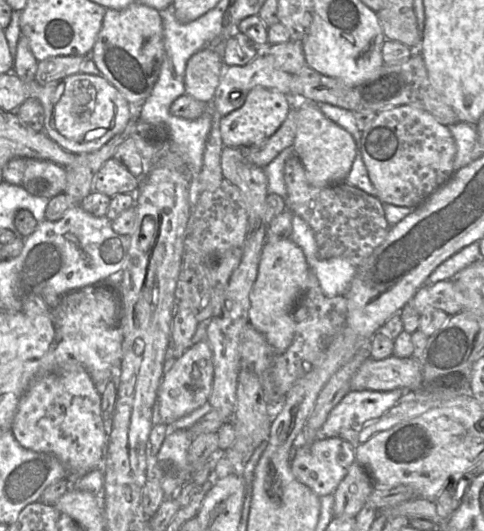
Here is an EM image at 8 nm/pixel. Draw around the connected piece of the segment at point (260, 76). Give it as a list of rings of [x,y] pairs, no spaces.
[[[259,54],[244,66],[226,66],[215,90],[210,109],[222,117],[240,108],[251,89],[257,86],[290,96],[292,75],[277,69],[272,59]]]

